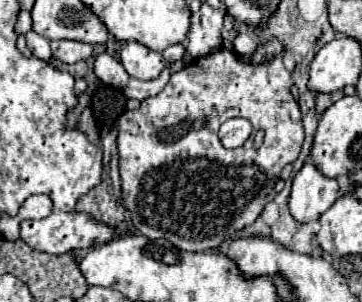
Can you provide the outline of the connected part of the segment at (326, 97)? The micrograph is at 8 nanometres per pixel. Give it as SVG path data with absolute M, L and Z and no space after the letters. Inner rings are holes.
M336 91L336 93L318 93L318 95L316 95L316 111L318 111L318 113L324 113L324 111L334 103L330 95L332 95L334 101L336 101L336 97L342 95L342 91Z

